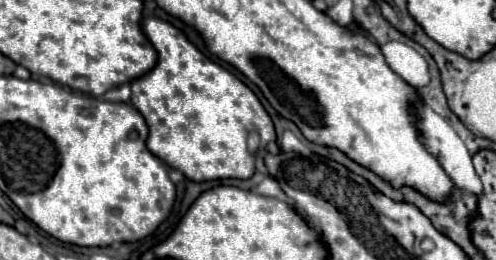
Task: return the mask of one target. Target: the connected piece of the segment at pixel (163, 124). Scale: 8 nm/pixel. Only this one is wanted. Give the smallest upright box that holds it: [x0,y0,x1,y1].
[131,18,277,182]

